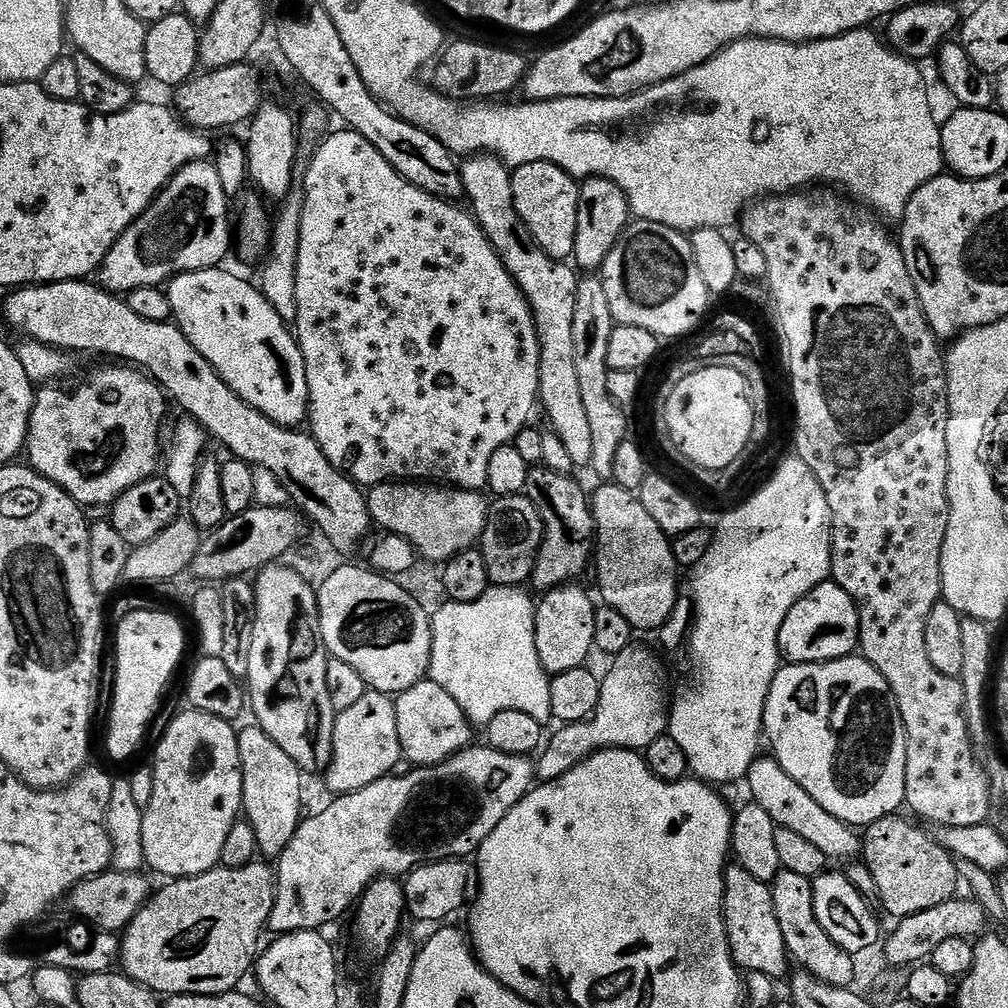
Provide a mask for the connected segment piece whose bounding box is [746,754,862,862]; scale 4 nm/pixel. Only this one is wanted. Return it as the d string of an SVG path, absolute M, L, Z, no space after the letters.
M761 755L752 763L746 777L747 784L752 791L751 799L762 806L770 818L774 818L777 828L785 828L808 839L816 849L828 856L829 861L848 862L861 855L862 840L857 829L834 818L834 814L826 814L826 810L822 810L822 806L818 806L818 802L814 802L814 798L810 798L810 794L806 794L806 790L802 790L802 786L798 786L798 782L794 782L794 778L790 778L790 774L786 774L786 770L782 770L780 763L771 755Z

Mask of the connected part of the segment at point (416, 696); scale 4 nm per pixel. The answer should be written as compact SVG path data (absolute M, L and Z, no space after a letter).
M427 678L418 681L410 690L395 697L398 714L398 742L402 756L413 766L431 766L449 760L473 743L474 725L466 718L462 706L438 686L438 682Z

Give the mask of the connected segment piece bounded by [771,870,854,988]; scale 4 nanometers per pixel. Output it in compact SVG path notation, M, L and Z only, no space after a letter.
M781 870L771 883L774 894L774 914L778 914L778 926L782 930L782 938L786 938L788 955L796 960L803 971L814 978L826 982L830 986L852 988L854 984L853 953L842 950L826 930L822 930L822 922L818 922L818 914L814 910L814 890L812 880L802 874L794 874L794 870Z

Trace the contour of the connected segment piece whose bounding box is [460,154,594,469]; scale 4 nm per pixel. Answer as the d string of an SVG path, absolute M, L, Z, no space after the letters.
M477 154L467 157L460 164L460 177L464 195L480 229L496 248L506 270L524 291L532 317L536 323L540 361L538 362L539 407L548 415L551 431L562 438L562 446L570 453L570 462L577 469L587 469L592 463L594 441L586 406L582 402L582 389L578 382L578 369L574 363L574 302L578 272L571 263L550 258L530 234L526 222L514 204L512 172L497 156Z

